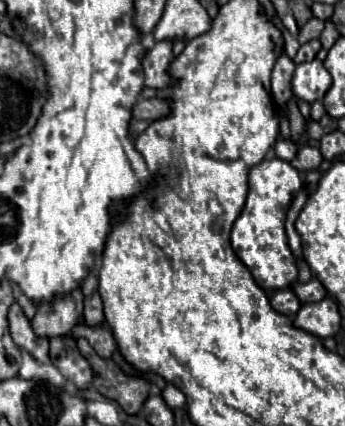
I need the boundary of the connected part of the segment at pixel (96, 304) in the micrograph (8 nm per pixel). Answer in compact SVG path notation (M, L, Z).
M94 291L92 297L84 299L84 319L86 319L86 325L98 325L98 323L104 323L102 299L100 299L98 291Z

